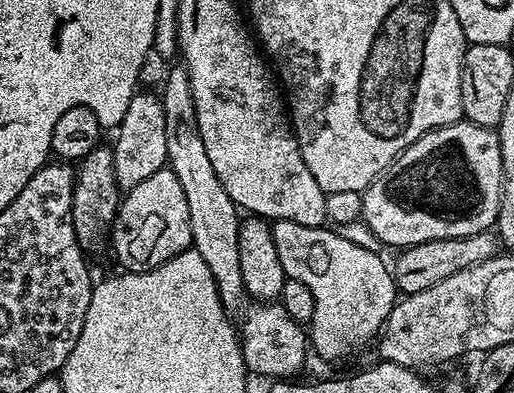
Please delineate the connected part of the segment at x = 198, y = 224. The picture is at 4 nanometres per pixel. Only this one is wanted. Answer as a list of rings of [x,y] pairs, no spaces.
[[[184,66],[171,69],[169,81],[165,89],[160,89],[159,95],[167,118],[167,164],[173,169],[175,178],[179,178],[179,186],[183,186],[187,212],[191,214],[192,251],[197,252],[203,262],[207,262],[207,270],[211,270],[211,278],[215,278],[215,286],[225,311],[230,314],[240,313],[247,297],[243,274],[239,270],[239,209],[227,190],[223,190],[223,182],[219,182],[219,174],[215,174],[211,158],[207,158],[203,134],[199,134],[199,118],[195,114],[189,71]]]

